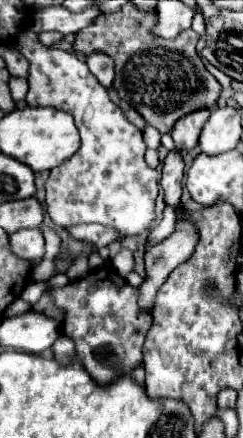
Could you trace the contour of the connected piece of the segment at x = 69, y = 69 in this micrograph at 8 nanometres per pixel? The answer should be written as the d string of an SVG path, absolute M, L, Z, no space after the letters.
M24 30L16 38L16 48L30 62L30 76L28 76L30 90L26 94L26 102L30 106L48 104L52 108L70 112L76 120L76 128L82 138L80 150L70 160L50 170L50 178L46 180L46 214L50 216L50 220L62 228L96 222L108 228L116 228L122 234L140 234L142 230L150 228L154 220L154 198L158 192L160 174L144 162L146 144L142 140L142 132L126 120L124 112L110 100L108 90L96 80L96 76L88 70L86 62L80 60L76 54L44 46L32 30Z

